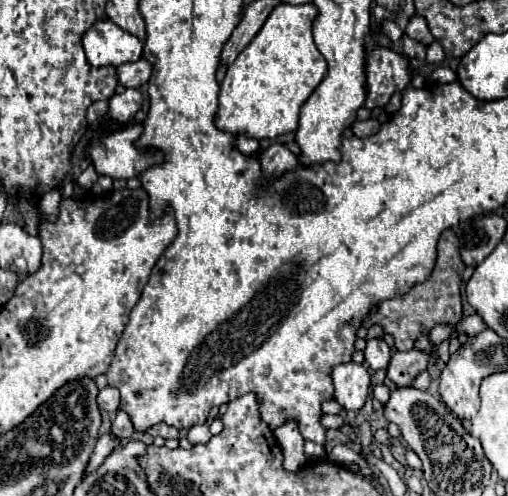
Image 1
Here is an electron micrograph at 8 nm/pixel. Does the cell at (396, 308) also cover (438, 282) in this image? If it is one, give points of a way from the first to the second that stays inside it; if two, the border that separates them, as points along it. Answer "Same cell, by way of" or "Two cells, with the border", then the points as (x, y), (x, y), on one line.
Same cell, by way of (408, 304)

